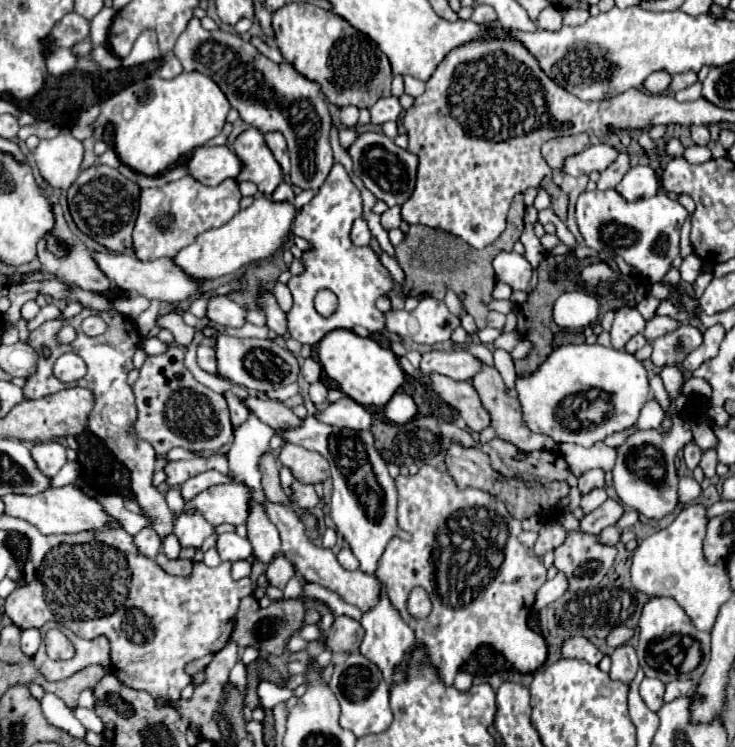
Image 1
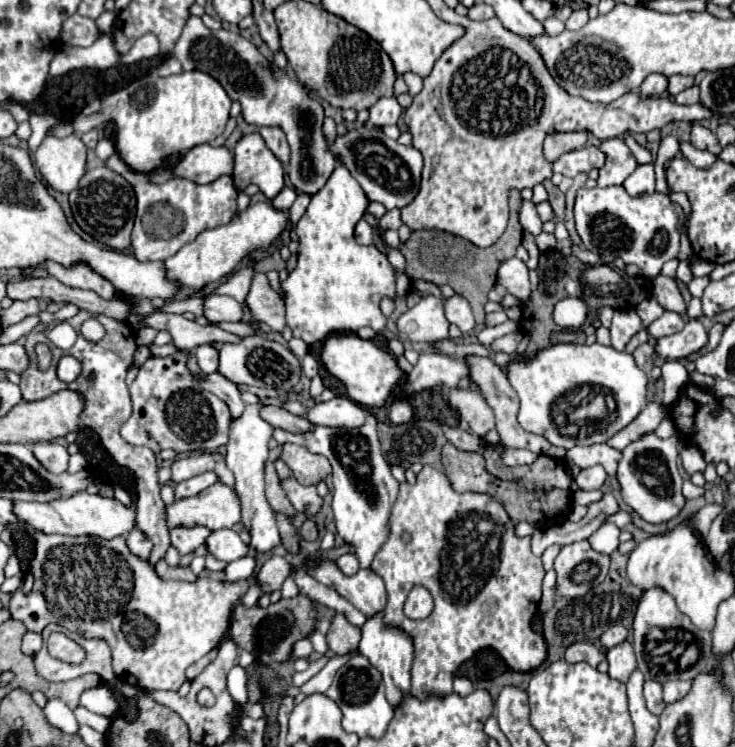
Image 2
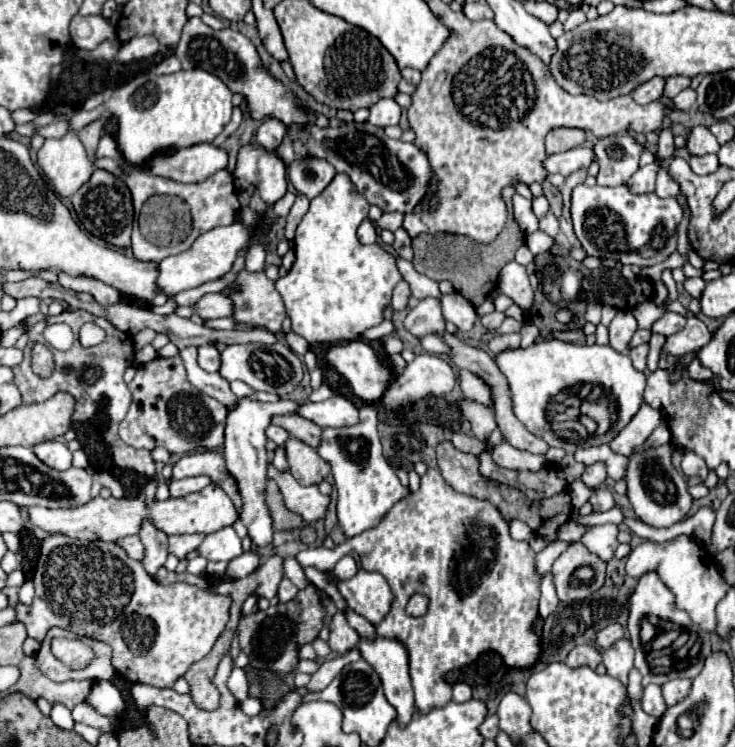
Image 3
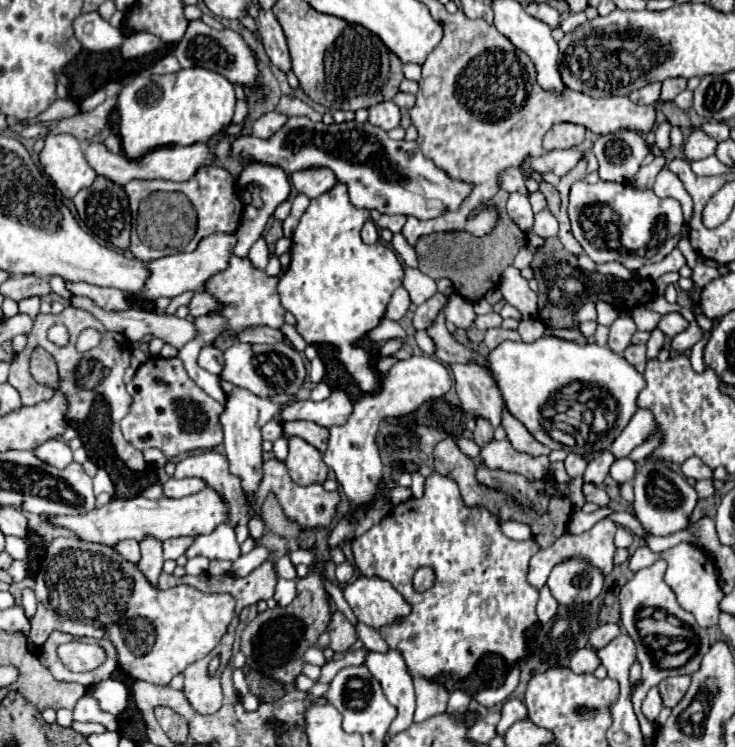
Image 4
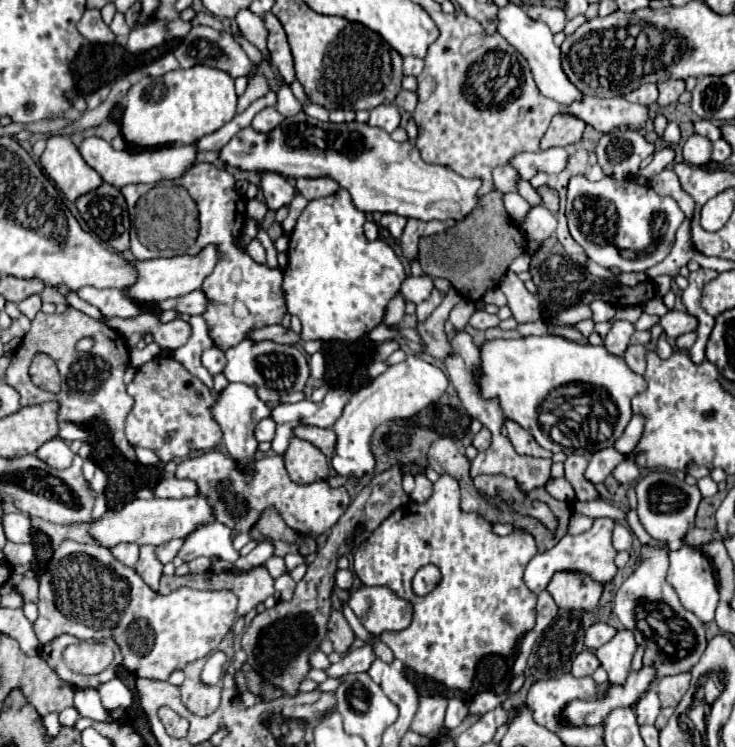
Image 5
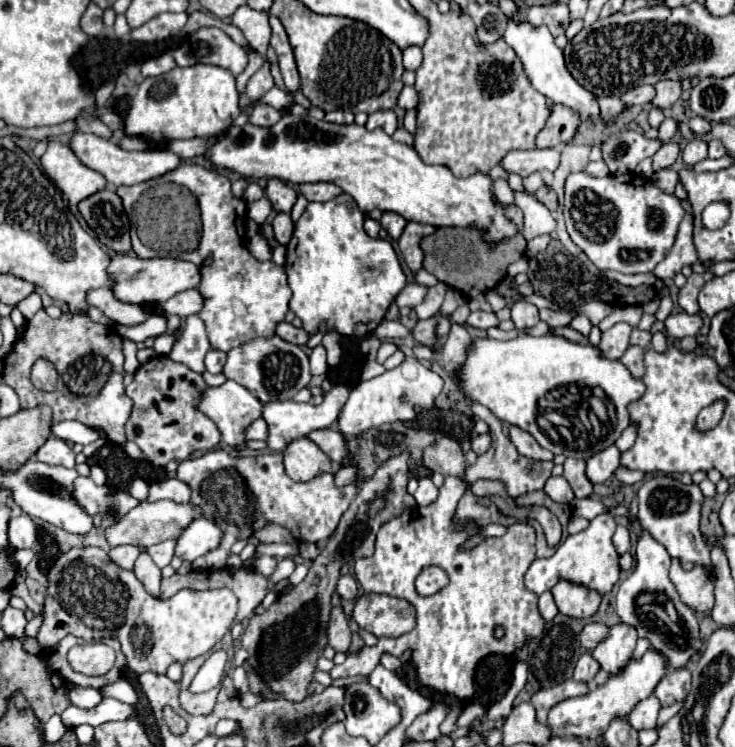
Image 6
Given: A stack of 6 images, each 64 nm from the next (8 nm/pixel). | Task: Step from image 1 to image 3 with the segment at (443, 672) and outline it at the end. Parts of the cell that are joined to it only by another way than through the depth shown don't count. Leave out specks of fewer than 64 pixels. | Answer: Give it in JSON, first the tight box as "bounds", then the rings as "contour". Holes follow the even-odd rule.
{"bounds":[348,468,540,716],"contour":[[[430,468],[422,476],[418,492],[410,492],[404,500],[394,504],[392,512],[388,512],[376,528],[348,540],[348,552],[354,550],[360,556],[360,566],[366,572],[380,572],[396,596],[392,612],[378,626],[378,636],[398,640],[406,646],[420,716],[450,702],[452,686],[444,676],[456,668],[470,666],[482,652],[498,652],[510,668],[530,668],[538,660],[540,644],[538,636],[532,634],[532,622],[538,618],[540,598],[540,578],[534,570],[536,554],[528,542],[516,542],[510,538],[508,525],[500,522],[502,516],[495,508],[489,501],[456,492],[436,468]],[[476,525],[488,527],[493,532],[476,532]],[[480,546],[482,564],[472,564],[470,556]],[[414,594],[424,594],[430,600],[428,612],[420,618],[404,612],[404,606]]]}

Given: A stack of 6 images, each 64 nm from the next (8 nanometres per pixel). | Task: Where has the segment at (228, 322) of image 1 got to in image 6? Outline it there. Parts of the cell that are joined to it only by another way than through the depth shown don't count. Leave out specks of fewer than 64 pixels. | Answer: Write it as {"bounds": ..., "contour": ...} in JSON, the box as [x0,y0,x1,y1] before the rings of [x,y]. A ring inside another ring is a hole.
{"bounds":[162,288,202,316],"contour":[[[196,288],[192,290],[184,290],[184,292],[178,292],[176,296],[172,296],[170,300],[166,300],[162,304],[164,312],[166,314],[178,314],[178,316],[190,316],[190,314],[198,314],[200,308],[202,308],[202,296]]]}

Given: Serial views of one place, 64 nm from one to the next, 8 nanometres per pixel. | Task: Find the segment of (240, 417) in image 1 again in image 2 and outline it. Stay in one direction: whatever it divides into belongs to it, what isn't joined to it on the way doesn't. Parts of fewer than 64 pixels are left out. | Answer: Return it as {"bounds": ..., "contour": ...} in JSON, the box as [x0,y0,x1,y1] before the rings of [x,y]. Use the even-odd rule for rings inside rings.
{"bounds":[192,372,244,418],"contour":[[[218,372],[206,374],[204,378],[200,378],[198,374],[192,374],[192,378],[194,378],[194,382],[196,382],[202,390],[212,392],[212,394],[216,394],[220,400],[224,400],[224,402],[228,404],[230,412],[232,412],[232,418],[240,416],[240,412],[244,410],[244,402],[242,402],[242,398],[240,398],[240,392],[238,392],[238,388],[236,388],[234,382],[226,380],[226,378],[224,378],[222,374],[218,374]]]}

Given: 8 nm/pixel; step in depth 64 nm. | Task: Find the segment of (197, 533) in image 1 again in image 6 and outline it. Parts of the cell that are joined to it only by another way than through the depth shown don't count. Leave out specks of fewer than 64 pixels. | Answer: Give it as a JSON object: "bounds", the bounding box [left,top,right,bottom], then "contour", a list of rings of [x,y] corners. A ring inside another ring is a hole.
{"bounds":[144,540,176,568],"contour":[[[166,540],[166,542],[160,542],[160,544],[156,544],[156,546],[148,546],[148,548],[144,548],[144,550],[148,552],[148,556],[154,560],[154,564],[156,564],[158,568],[164,568],[164,566],[170,564],[170,560],[172,560],[172,556],[174,556],[174,546],[176,546],[174,540]]]}

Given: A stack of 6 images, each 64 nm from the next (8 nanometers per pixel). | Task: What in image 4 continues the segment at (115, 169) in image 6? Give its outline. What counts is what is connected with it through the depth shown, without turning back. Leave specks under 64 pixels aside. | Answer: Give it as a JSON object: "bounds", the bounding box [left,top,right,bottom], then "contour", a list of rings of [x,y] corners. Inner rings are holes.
{"bounds":[84,142,212,186],"contour":[[[90,142],[84,148],[84,156],[88,160],[88,164],[96,170],[96,174],[112,180],[118,186],[128,184],[130,180],[172,180],[172,182],[184,182],[190,176],[194,176],[194,172],[202,166],[212,164],[212,154],[210,148],[202,142],[198,144],[190,144],[190,146],[166,146],[166,148],[156,148],[136,160],[130,160],[126,154],[114,154],[110,152],[102,142]]]}

